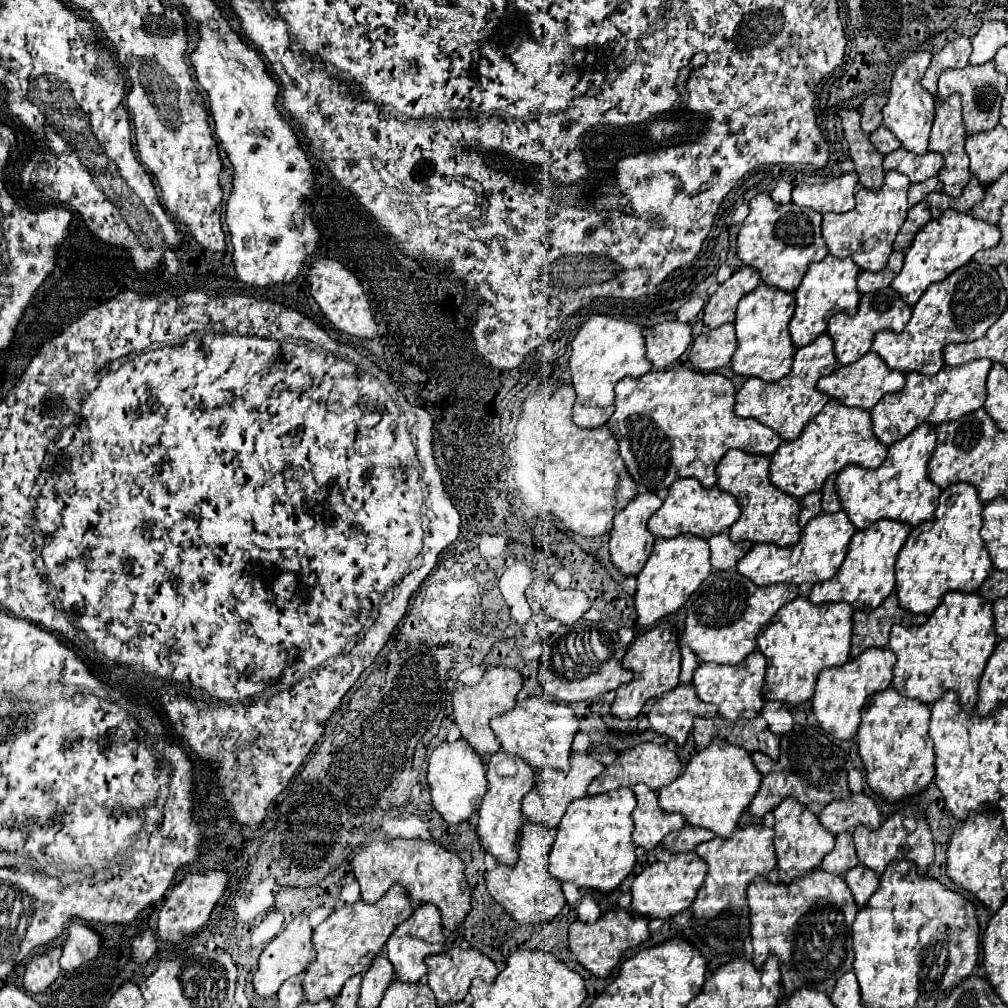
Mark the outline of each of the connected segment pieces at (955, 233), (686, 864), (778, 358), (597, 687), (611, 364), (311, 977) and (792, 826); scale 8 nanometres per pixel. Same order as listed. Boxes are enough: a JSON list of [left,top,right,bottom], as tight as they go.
[[891,209,1001,307],[631,853,707,919],[731,283,795,383],[539,619,633,705],[569,315,651,429],[303,885,413,1003],[775,799,835,883]]

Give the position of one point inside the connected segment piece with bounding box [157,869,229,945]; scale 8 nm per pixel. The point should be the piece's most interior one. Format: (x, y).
(187, 909)

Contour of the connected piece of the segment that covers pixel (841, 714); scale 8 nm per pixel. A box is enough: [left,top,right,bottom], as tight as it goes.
[813,649,895,739]

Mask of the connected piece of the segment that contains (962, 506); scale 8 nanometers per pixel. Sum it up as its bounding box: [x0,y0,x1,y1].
[895,483,991,615]

